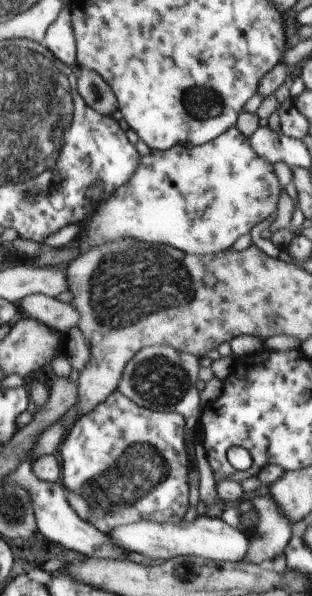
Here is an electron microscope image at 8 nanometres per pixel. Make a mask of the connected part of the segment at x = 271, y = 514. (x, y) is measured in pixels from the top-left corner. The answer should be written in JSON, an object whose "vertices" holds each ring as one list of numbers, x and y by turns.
{"vertices":[[268,494,255,496,251,503,259,514,259,522,248,537,249,544,242,561,268,566,275,556,284,554,290,539,289,520,281,514]]}

